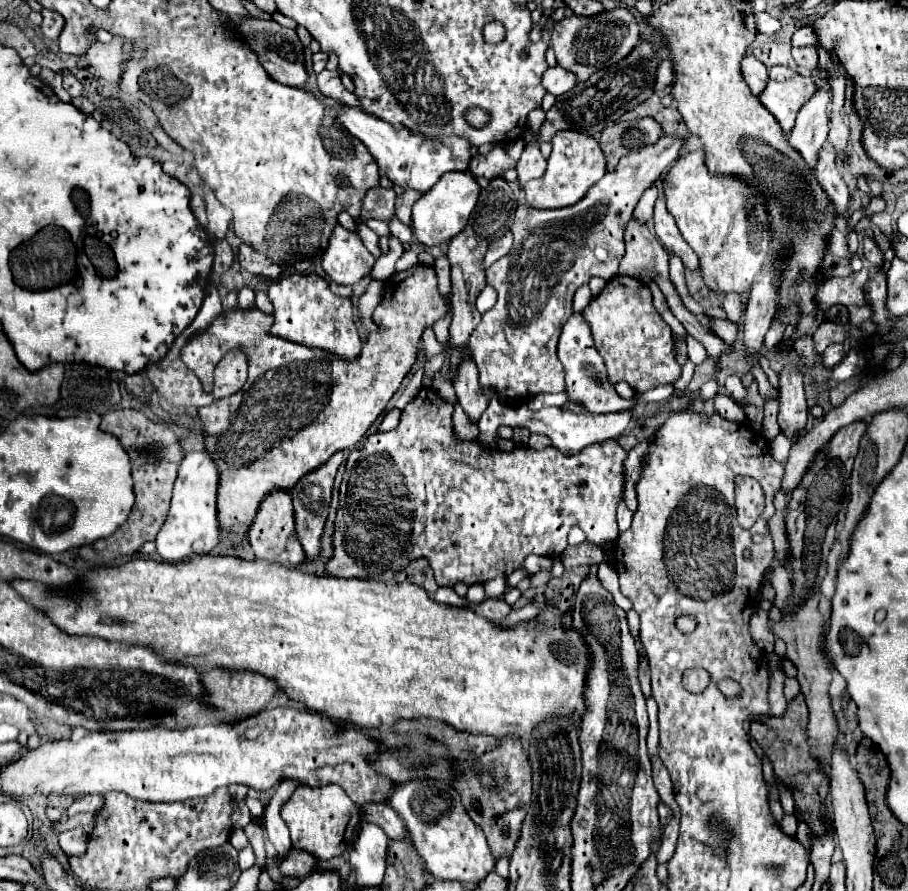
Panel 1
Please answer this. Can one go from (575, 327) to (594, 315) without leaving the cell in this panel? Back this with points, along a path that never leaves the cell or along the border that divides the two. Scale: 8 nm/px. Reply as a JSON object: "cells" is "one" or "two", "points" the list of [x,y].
{"cells":"two","points":[[582,312],[582,318],[588,323],[595,347],[598,354],[601,354],[602,362],[605,364],[608,382],[614,386]]}

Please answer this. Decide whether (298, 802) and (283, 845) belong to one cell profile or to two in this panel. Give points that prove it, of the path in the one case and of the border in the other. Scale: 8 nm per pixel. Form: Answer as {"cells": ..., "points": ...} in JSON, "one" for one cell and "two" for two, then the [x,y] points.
{"cells":"two","points":[[292,848],[290,831],[285,821],[283,821],[280,812],[286,800],[289,800],[289,797],[300,784]]}

